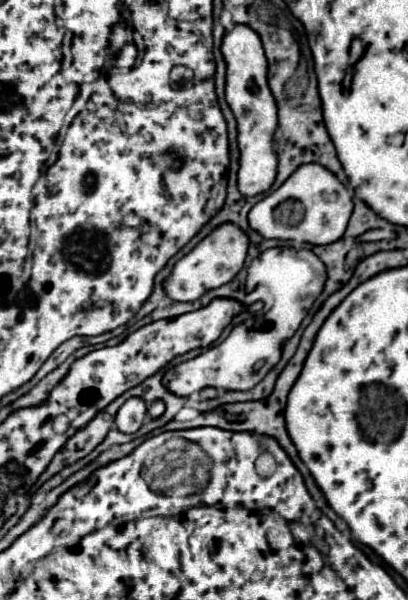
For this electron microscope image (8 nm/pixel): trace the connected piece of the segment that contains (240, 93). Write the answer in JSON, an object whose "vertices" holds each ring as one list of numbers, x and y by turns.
{"vertices":[[235,25,229,33,225,33,221,53,227,63,225,99,237,119,237,145,239,145,237,187,245,197,253,197,271,187,277,169,277,155,271,149,273,131,277,129,277,109,275,99,267,85,267,59,259,35,249,25]]}

